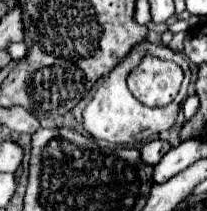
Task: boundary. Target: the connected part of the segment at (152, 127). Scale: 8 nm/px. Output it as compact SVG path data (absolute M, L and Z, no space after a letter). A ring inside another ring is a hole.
M143 41L141 45L133 47L133 51L139 51L139 53L129 53L129 57L125 57L105 79L103 83L97 87L93 99L87 103L87 107L83 109L83 127L85 131L93 137L93 139L103 139L103 141L109 141L109 143L115 143L115 145L133 145L133 143L145 143L149 141L151 137L159 135L161 131L167 131L173 127L175 119L177 119L177 113L181 109L181 101L187 97L187 85L189 85L189 79L191 79L191 69L187 65L187 61L183 59L181 53L175 53L173 49L165 47L165 45L153 45L149 41ZM145 55L153 55L153 57L159 57L159 59L171 59L175 61L183 73L185 73L185 81L181 85L181 91L177 93L177 97L167 105L167 107L161 107L161 109L153 109L153 107L145 107L143 103L139 103L127 89L127 75L129 75L129 69L133 69Z

